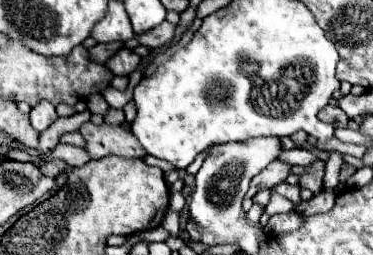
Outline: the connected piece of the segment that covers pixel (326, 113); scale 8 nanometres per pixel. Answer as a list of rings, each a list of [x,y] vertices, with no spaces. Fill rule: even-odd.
[[[327,105],[327,107],[323,107],[323,109],[319,111],[319,119],[321,119],[323,123],[331,123],[331,125],[335,125],[335,127],[345,127],[347,121],[349,121],[349,117],[347,117],[339,107],[331,107],[331,105]]]

